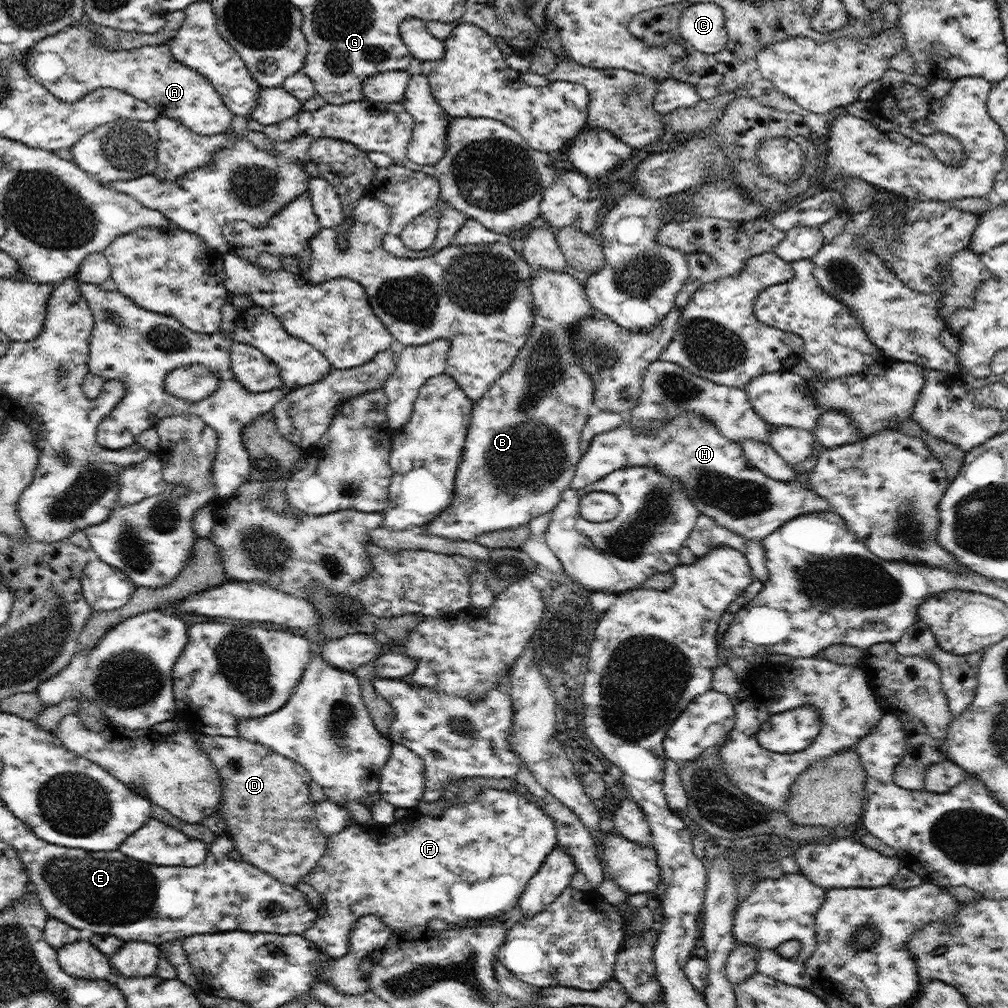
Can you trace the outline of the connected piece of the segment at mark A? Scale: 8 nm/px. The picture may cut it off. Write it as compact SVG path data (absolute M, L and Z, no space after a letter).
M84 18L74 26L42 38L27 54L27 71L58 101L74 104L93 90L113 88L156 107L159 116L180 121L198 134L215 135L230 129L235 114L224 105L215 86L196 69L178 62L168 44L109 49L95 43L97 34L93 25Z

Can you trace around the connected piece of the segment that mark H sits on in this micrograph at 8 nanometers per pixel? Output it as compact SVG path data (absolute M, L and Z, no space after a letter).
M680 411L656 434L640 434L628 420L614 430L602 432L581 456L571 487L580 490L626 466L653 468L659 474L679 480L701 514L711 516L728 533L744 538L765 539L784 522L806 513L831 509L825 498L799 481L782 482L760 472L748 462L740 443L724 438L713 422L692 411Z

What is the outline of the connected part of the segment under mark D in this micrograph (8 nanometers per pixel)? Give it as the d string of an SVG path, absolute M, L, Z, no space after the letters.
M202 735L199 738L199 743L203 751L210 757L214 768L217 770L217 774L220 776L220 787L222 787L220 808L224 809L222 810L222 815L226 815L225 834L232 837L232 841L234 842L233 848L240 853L241 860L268 873L270 876L276 878L276 880L282 882L282 884L298 885L303 881L303 878L308 876L308 873L315 868L318 861L324 856L324 853L326 853L328 845L328 837L319 829L318 821L316 821L315 802L312 800L310 786L308 786L312 781L310 773L301 764L298 764L298 762L293 761L291 758L286 758L270 750L267 746L258 744L258 742L252 742L247 738Z

